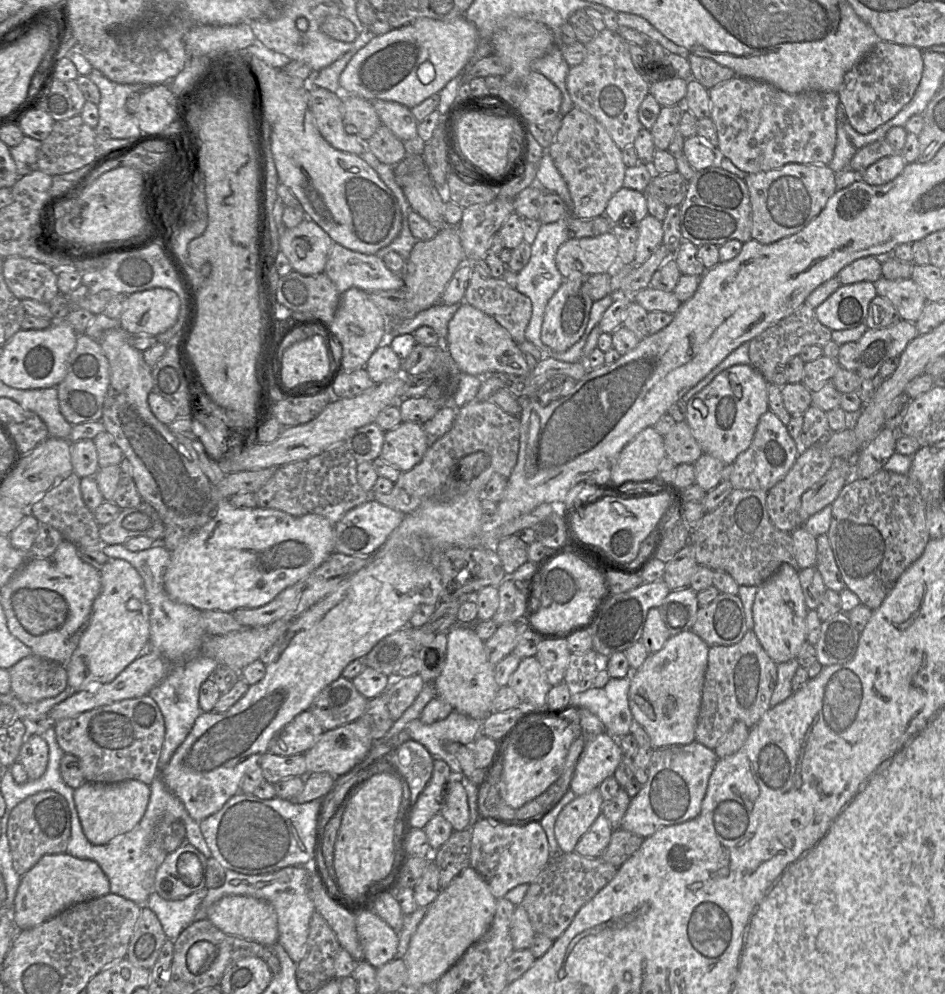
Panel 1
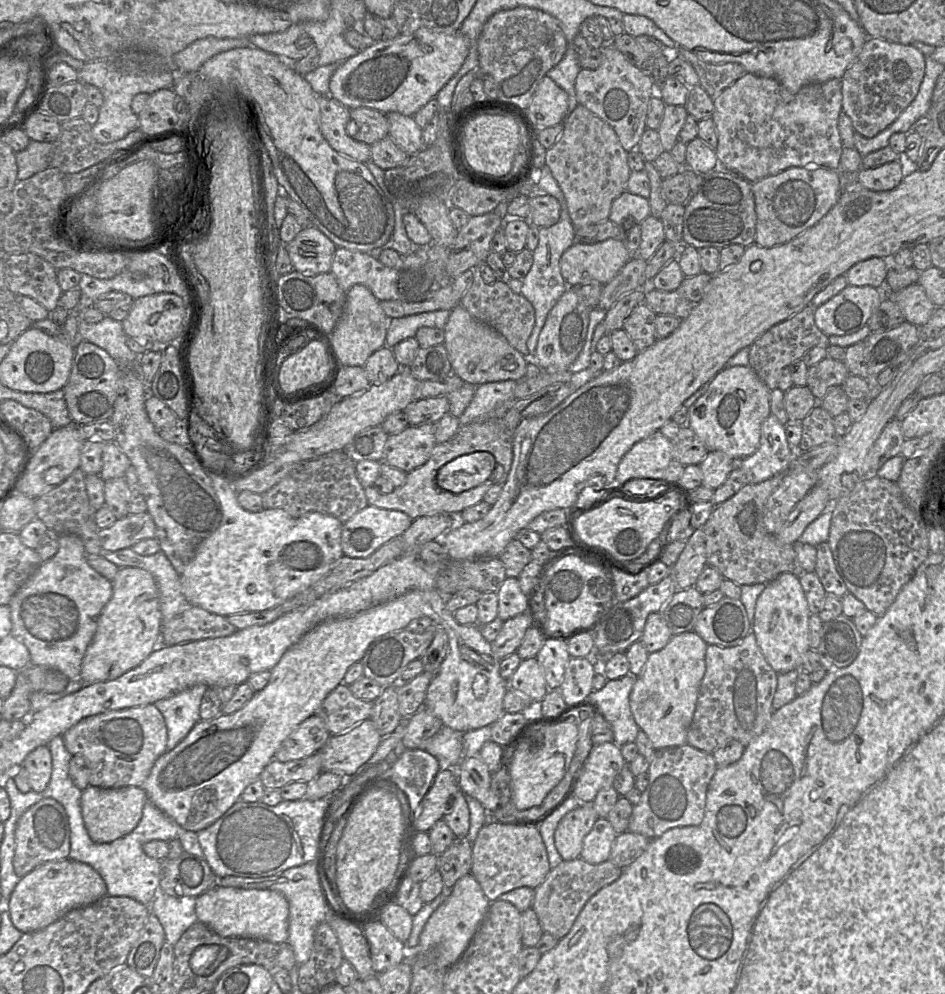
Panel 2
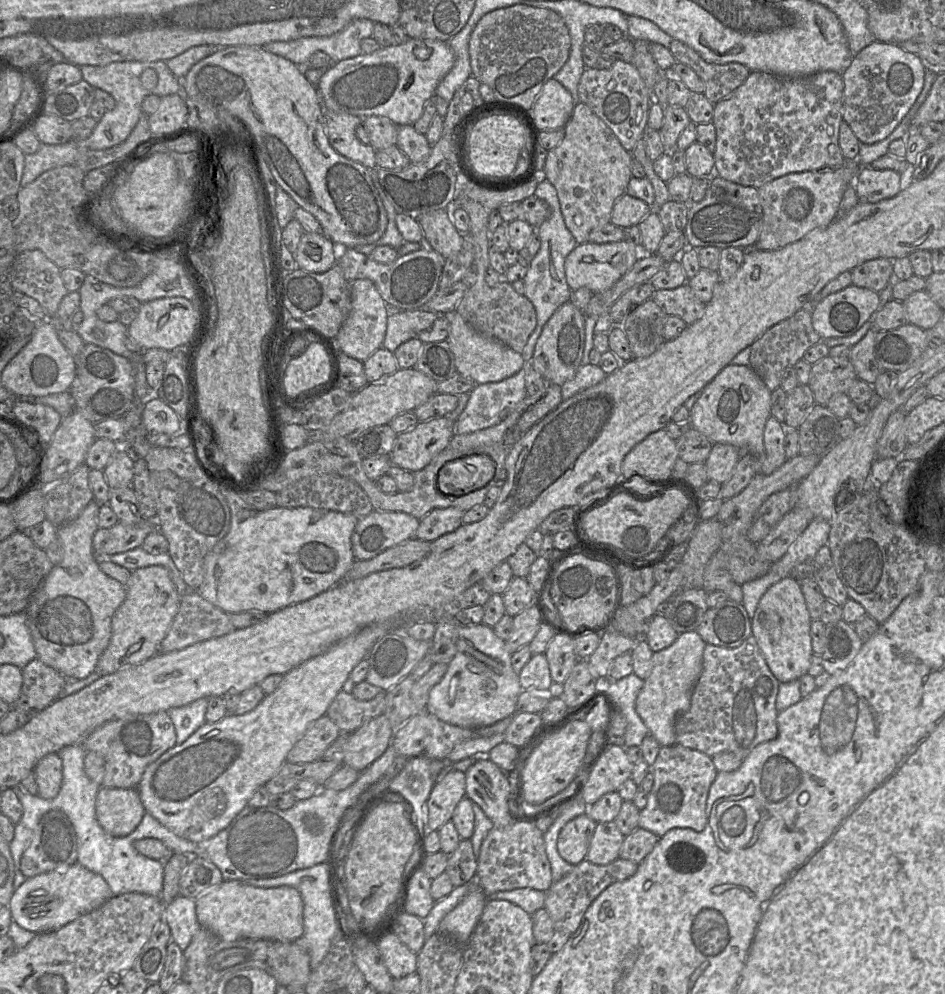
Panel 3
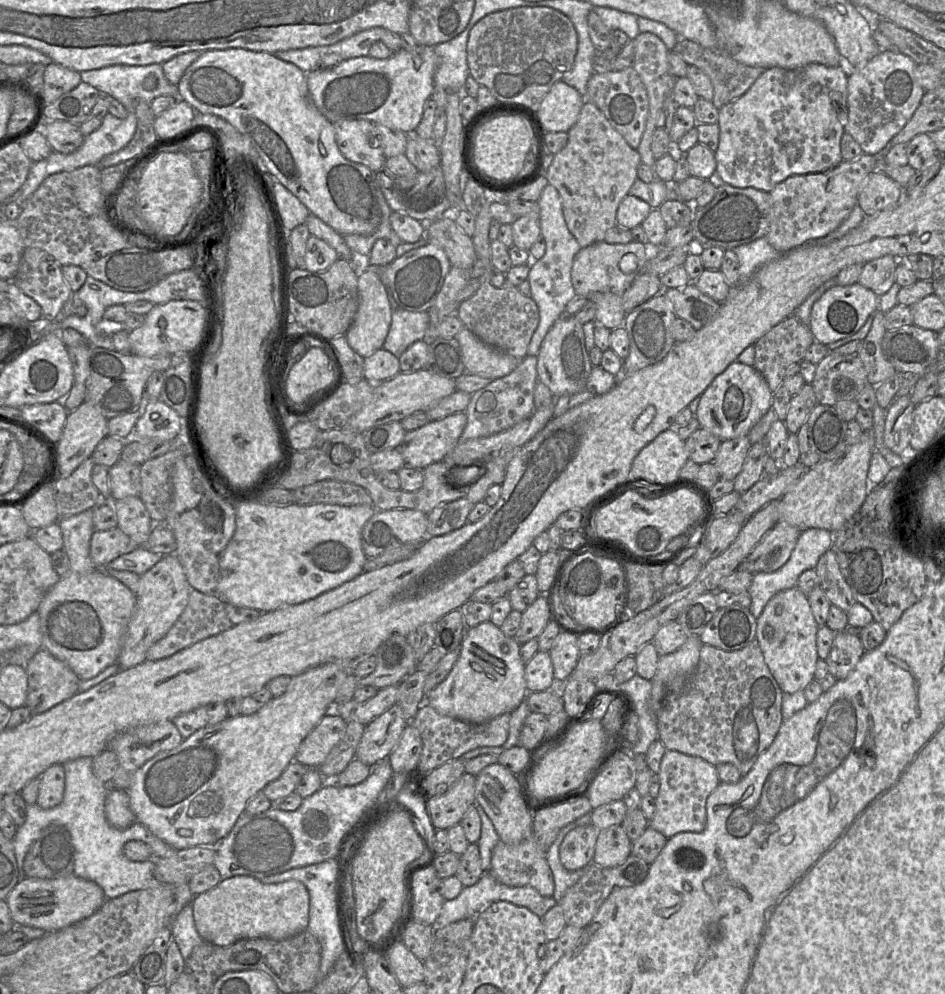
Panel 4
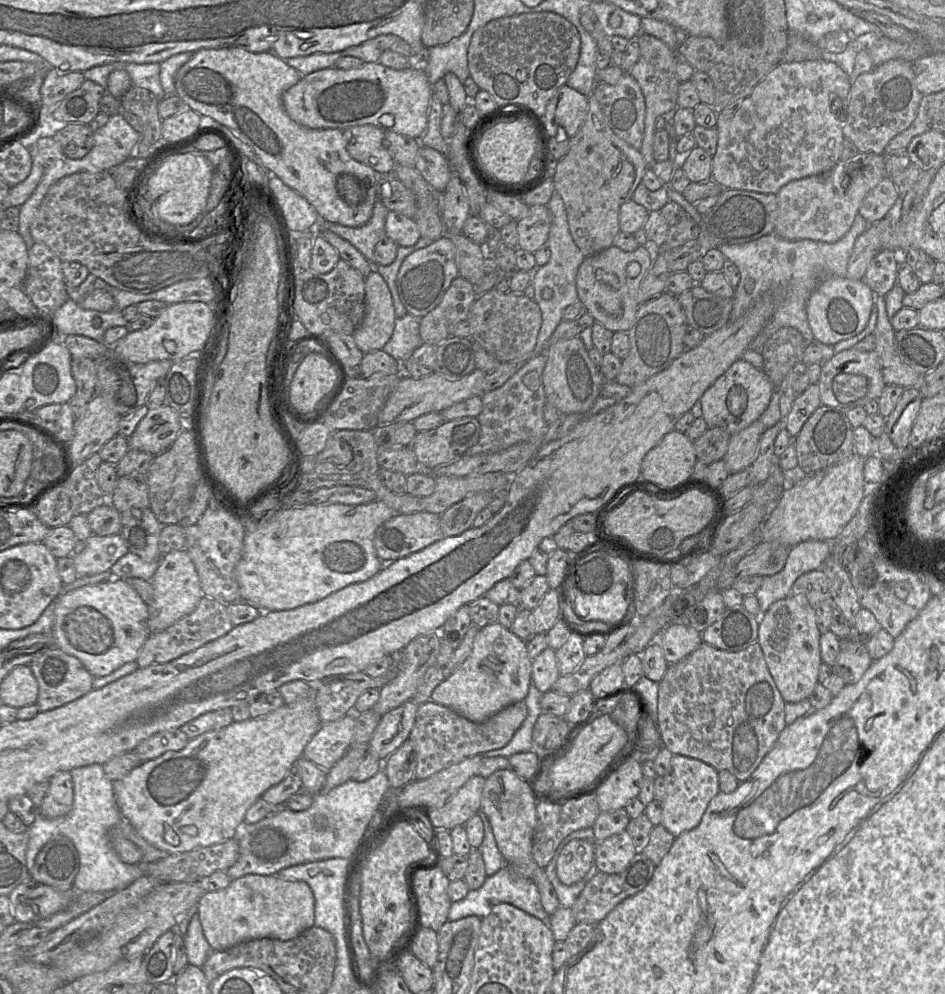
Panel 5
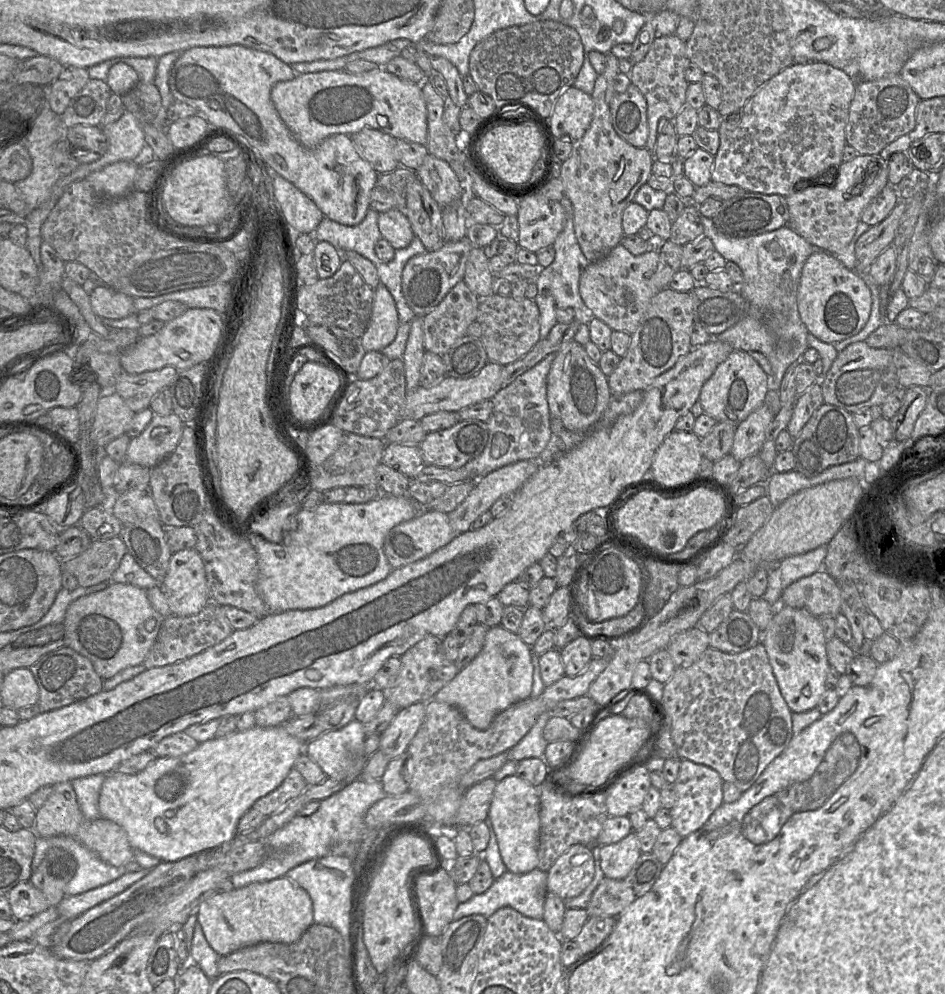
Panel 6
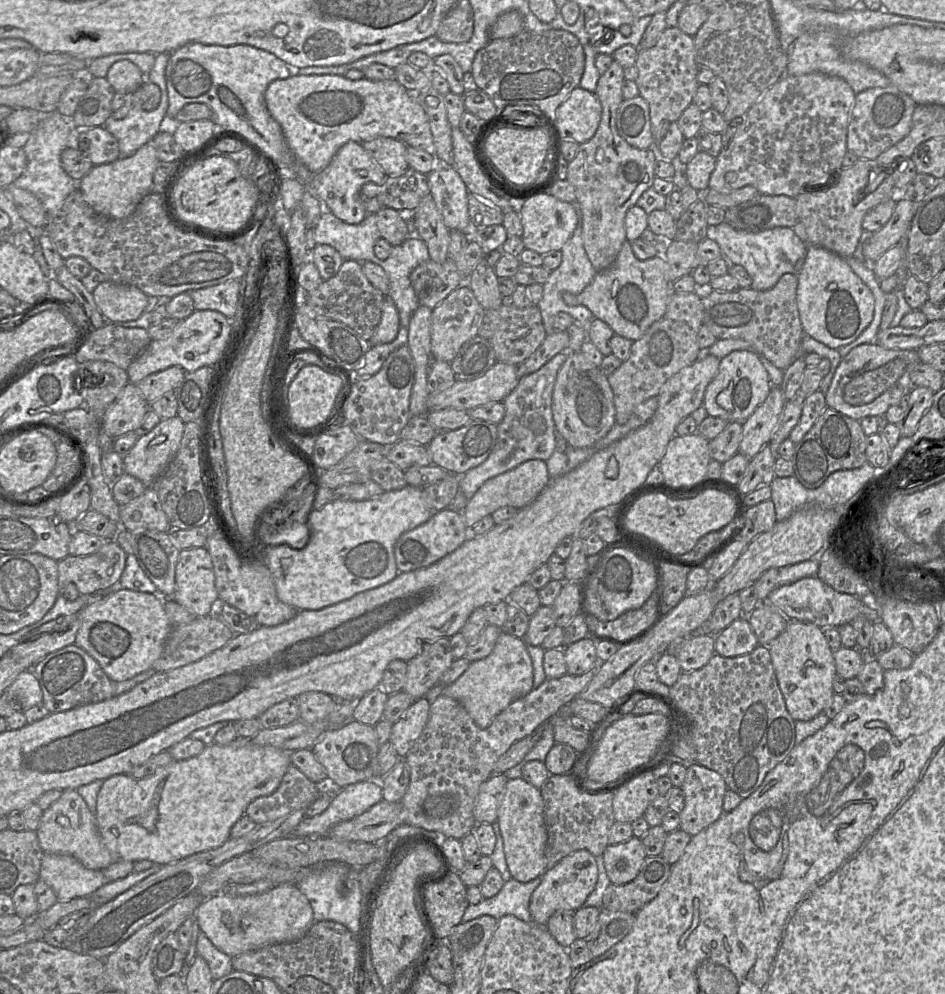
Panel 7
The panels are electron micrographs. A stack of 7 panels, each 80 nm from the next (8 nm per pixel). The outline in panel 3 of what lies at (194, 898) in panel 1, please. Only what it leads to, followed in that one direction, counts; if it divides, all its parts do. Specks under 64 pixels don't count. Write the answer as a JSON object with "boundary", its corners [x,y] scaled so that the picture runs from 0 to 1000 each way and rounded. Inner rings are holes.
{"boundary":[[[188,901],[175,909],[171,927],[179,932],[182,946],[195,957],[213,934],[207,923],[206,904]]]}

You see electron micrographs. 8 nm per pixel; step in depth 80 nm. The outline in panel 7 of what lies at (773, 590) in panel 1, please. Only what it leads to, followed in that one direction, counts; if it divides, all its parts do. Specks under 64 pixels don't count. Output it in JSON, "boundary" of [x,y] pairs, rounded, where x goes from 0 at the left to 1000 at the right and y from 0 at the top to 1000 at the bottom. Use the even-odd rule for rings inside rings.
{"boundary":[[[835,624],[831,634],[813,651],[821,682],[837,721],[841,725],[854,725],[870,717],[881,701],[881,685],[886,679],[881,656],[871,633],[859,627]]]}

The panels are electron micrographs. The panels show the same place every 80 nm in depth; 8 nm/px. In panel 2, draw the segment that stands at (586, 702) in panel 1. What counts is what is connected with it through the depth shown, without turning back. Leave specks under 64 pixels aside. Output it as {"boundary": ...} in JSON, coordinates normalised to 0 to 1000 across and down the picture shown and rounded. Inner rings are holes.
{"boundary":[[[662,679],[653,684],[642,684],[640,690],[614,704],[623,708],[628,716],[635,717],[648,730],[650,746],[654,751],[672,746],[676,730],[669,719],[667,697],[673,682]]]}

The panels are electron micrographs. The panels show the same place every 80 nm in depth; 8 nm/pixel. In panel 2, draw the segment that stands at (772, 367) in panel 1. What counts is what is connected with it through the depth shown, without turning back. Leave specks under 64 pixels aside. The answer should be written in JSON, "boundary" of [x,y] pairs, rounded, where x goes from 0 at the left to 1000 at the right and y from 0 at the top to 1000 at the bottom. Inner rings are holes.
{"boundary":[[[854,307],[843,316],[819,327],[793,349],[793,367],[815,392],[823,390],[823,381],[829,370],[849,361],[862,348],[875,349],[877,340],[862,326],[859,307]]]}

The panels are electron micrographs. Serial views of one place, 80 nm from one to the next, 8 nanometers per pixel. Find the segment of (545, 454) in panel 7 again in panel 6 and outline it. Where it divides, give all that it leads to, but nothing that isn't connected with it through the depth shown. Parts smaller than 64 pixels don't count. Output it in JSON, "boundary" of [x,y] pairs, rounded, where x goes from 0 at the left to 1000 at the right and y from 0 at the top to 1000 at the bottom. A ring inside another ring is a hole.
{"boundary":[[[581,356],[517,401],[522,406],[521,416],[514,424],[517,442],[511,455],[491,469],[496,476],[496,483],[505,484],[533,469],[571,460],[584,437],[579,379],[588,357]]]}

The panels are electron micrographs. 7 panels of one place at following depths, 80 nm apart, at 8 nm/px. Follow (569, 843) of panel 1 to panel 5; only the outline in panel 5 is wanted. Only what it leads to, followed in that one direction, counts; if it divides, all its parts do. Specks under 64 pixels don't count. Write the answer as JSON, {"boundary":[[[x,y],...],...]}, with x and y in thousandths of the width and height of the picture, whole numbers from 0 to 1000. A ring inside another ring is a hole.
{"boundary":[[[608,844],[600,848],[592,859],[588,878],[598,890],[606,890],[616,885],[630,868],[630,850]]]}

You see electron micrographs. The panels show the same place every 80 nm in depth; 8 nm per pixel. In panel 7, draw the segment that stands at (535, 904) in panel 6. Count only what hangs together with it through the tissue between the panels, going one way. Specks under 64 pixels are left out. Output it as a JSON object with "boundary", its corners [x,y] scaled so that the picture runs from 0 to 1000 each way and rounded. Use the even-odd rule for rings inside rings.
{"boundary":[[[574,881],[557,888],[541,883],[533,888],[524,901],[511,903],[506,909],[496,909],[489,928],[495,928],[511,921],[521,922],[526,926],[534,921],[543,921],[554,928],[564,928],[560,908],[564,896],[572,886]]]}

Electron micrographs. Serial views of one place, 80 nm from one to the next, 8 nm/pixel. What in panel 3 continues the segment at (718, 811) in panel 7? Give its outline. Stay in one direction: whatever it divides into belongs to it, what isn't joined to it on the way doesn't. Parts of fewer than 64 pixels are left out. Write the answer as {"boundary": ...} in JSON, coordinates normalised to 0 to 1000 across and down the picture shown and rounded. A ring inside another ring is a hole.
{"boundary":[[[720,749],[699,752],[688,772],[692,788],[686,799],[685,810],[677,816],[676,833],[702,842],[714,833],[729,833],[743,837],[747,831],[747,806],[760,776],[753,763],[743,757]]]}

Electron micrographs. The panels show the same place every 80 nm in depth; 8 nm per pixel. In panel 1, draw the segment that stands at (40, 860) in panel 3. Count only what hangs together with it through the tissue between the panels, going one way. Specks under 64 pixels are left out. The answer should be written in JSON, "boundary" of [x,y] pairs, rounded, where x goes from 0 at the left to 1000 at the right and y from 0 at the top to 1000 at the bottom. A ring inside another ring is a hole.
{"boundary":[[[49,795],[31,801],[13,814],[8,824],[7,843],[15,875],[23,882],[48,860],[71,858],[74,841],[74,814],[66,800]]]}

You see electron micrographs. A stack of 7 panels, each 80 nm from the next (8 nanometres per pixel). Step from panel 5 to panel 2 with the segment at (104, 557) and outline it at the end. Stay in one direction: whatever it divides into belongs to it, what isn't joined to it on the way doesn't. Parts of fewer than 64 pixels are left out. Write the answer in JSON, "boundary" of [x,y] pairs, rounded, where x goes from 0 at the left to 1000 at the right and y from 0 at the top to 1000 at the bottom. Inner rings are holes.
{"boundary":[[[158,515],[135,517],[117,529],[104,533],[108,551],[117,555],[138,551],[148,543],[164,540],[165,529]]]}

